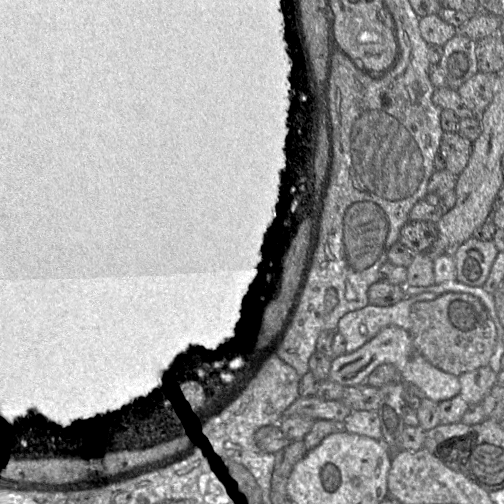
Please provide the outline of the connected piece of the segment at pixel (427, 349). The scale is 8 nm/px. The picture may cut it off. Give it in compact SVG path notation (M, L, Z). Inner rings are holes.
M451 292L439 295L432 301L418 301L411 306L412 327L409 331L416 353L436 368L460 376L463 373L489 365L496 347L496 328L486 307L468 293Z

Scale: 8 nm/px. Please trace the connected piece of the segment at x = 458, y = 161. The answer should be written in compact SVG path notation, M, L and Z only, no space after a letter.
M444 132L440 152L446 163L446 169L458 176L466 167L471 153L473 142L456 132Z

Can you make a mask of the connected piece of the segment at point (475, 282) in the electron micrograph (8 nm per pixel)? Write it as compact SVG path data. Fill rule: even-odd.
M471 237L457 248L452 248L456 265L456 280L468 286L483 286L498 255L493 240Z

